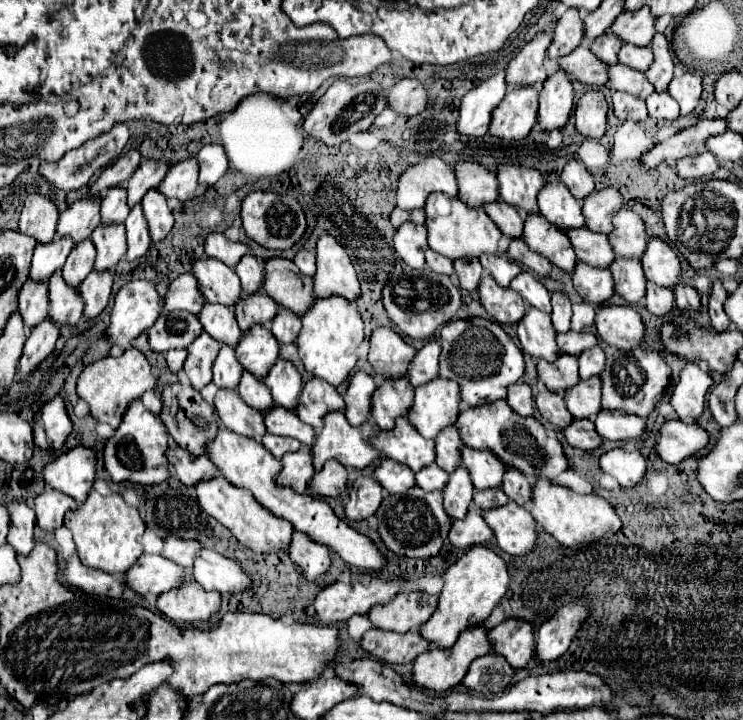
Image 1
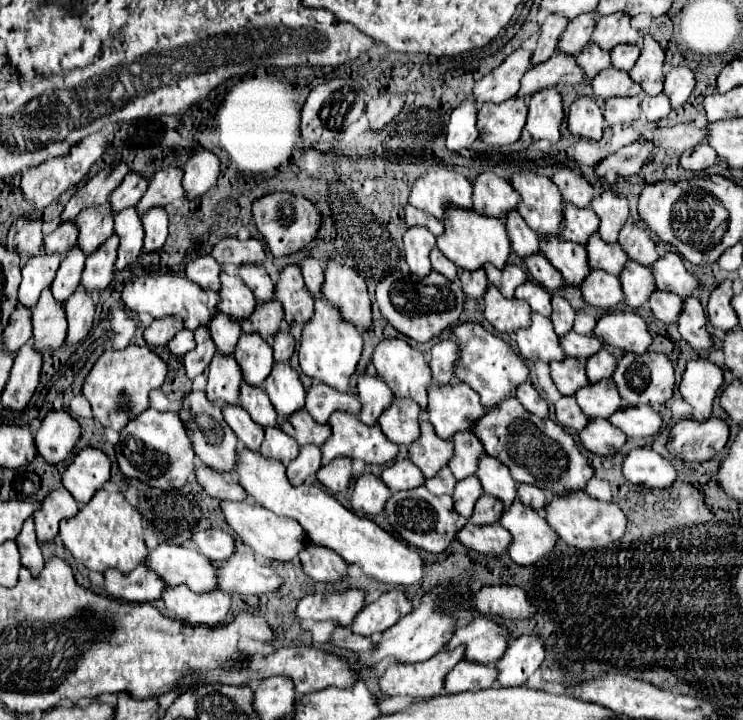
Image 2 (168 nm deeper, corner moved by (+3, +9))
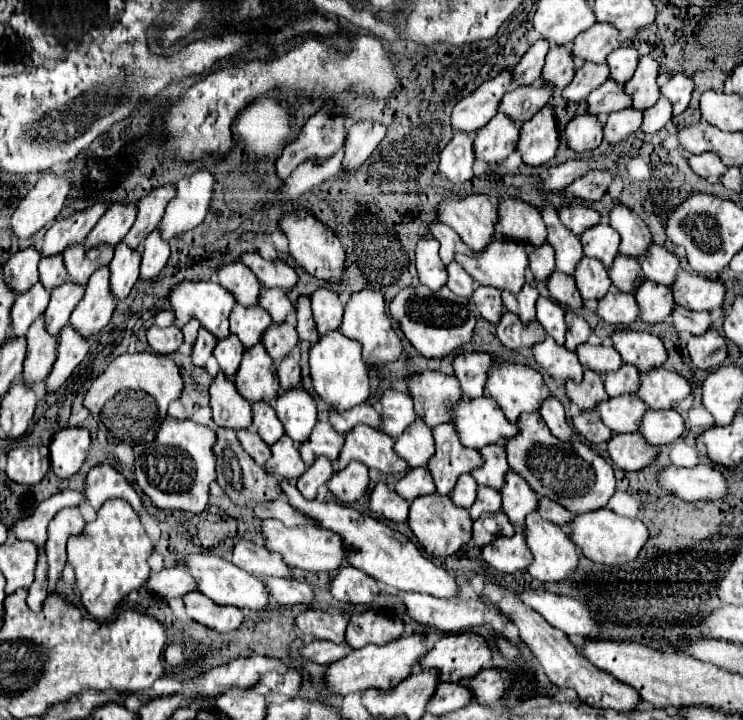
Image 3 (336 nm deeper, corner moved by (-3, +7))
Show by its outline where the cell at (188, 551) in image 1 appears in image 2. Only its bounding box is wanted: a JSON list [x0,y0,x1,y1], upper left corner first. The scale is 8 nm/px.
[190,529,234,561]

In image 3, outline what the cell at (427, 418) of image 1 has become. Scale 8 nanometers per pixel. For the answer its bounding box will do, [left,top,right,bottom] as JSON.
[452,395,518,451]

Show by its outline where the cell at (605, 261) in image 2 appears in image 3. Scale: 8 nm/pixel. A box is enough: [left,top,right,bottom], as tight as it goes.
[608,255,642,293]

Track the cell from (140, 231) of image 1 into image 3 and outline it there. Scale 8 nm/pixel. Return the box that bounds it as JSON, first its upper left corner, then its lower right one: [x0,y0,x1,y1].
[110,243,140,299]

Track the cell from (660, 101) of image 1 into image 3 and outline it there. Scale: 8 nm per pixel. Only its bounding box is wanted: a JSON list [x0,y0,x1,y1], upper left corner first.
[642,97,672,135]

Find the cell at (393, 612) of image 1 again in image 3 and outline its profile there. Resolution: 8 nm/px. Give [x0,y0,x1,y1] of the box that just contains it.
[346,611,404,649]

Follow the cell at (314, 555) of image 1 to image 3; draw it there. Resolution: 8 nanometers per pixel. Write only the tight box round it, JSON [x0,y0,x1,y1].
[332,567,378,607]

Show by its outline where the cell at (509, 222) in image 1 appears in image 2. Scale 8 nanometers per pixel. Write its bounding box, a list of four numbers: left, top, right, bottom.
[504,213,538,257]

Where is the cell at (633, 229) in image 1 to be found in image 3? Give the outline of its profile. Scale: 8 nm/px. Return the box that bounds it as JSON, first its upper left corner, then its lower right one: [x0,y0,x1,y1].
[638,245,680,287]

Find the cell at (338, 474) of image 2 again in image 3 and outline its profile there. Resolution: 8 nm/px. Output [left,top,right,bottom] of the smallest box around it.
[328,463,368,503]

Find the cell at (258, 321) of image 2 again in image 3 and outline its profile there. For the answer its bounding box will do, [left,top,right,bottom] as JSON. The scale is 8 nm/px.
[262,323,300,363]

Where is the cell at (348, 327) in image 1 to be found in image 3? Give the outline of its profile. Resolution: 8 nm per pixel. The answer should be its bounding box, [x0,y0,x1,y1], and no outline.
[310,331,370,413]

